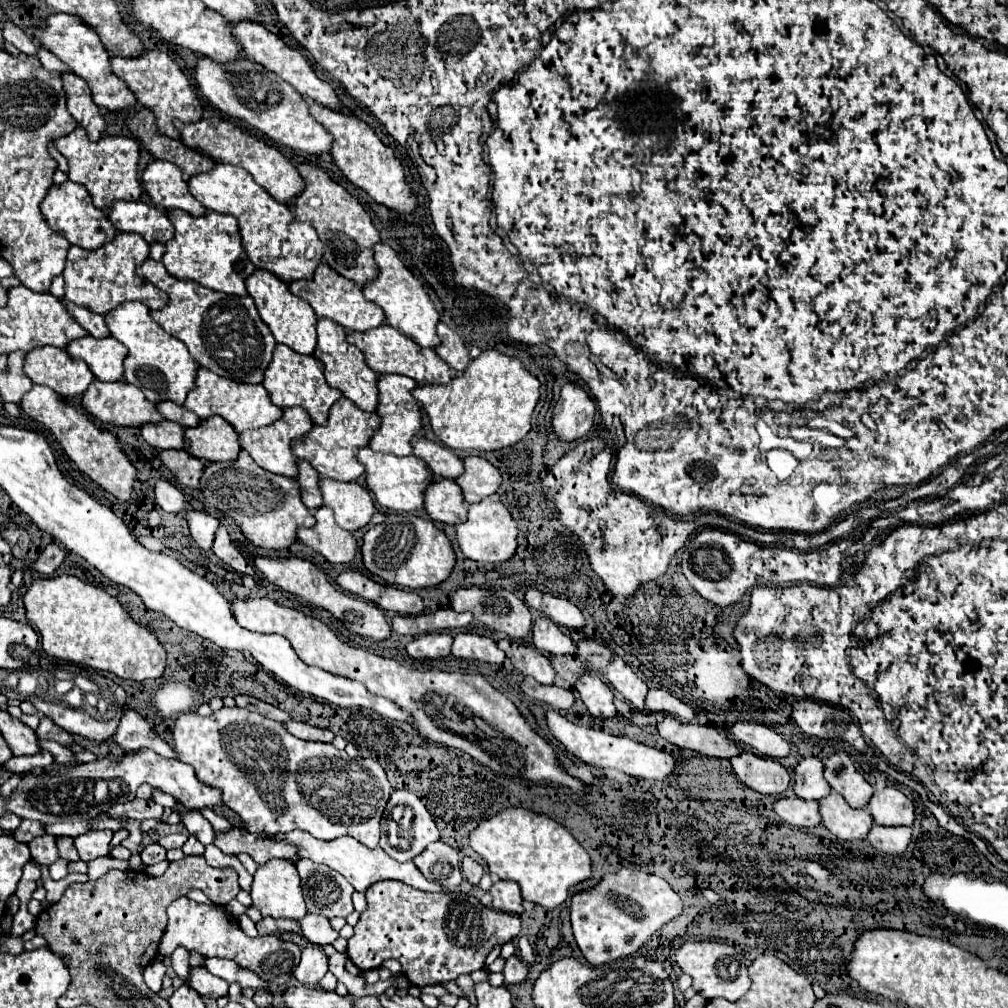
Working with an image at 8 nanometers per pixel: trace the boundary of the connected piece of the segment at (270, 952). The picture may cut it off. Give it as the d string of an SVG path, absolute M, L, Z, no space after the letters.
M179 898L167 908L167 928L159 944L159 954L161 956L171 956L177 946L187 948L189 952L195 950L203 958L229 958L237 962L241 968L247 968L255 972L261 980L273 984L273 986L283 986L289 982L293 976L293 970L299 962L301 948L293 942L281 940L277 936L257 936L249 938L245 932L239 928L239 922L235 916L231 916L225 906L213 906L213 904L199 904L189 898Z

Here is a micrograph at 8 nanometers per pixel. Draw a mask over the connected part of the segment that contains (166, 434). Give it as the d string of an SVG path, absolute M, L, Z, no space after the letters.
M163 420L159 424L145 424L141 426L141 436L149 446L155 446L157 450L169 450L177 448L181 450L185 446L185 428L177 422Z

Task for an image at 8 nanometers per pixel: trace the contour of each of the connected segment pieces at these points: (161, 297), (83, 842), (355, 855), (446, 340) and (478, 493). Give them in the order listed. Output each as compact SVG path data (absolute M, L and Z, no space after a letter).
M119 232L115 236L113 242L101 246L99 250L83 250L79 246L71 246L69 248L69 256L67 256L67 266L63 270L65 276L65 298L77 306L83 306L95 314L107 314L111 310L115 310L119 304L129 302L129 300L139 300L143 304L147 304L151 310L161 310L163 306L167 306L169 298L165 292L161 292L159 288L153 288L153 284L145 282L139 274L137 268L149 258L149 244L145 242L145 238L141 238L139 234L125 234Z
M97 830L97 832L85 832L75 838L75 848L83 862L91 862L95 858L109 854L109 842L113 838L111 830Z
M293 830L289 832L287 836L285 834L275 834L277 840L285 840L289 844L295 844L295 846L301 846L301 852L299 856L301 858L309 858L317 864L325 864L333 870L337 870L341 876L345 876L349 880L349 884L363 892L367 890L371 884L379 882L379 880L399 880L403 884L409 884L417 890L423 890L423 892L447 892L447 888L443 888L441 884L437 882L429 882L419 870L417 866L413 866L413 862L397 862L393 858L387 858L387 854L381 850L381 848L375 848L375 850L369 850L365 846L361 846L361 842L357 842L355 838L349 838L349 836L341 836L337 840L331 840L331 842L323 842L323 840L317 840L313 838L309 832L303 832L303 830Z
M443 322L437 326L437 334L443 340L441 346L435 348L437 356L441 356L453 370L463 372L469 364L469 350L465 346L465 342L461 340L461 336L457 332L453 332L449 326L445 326Z
M471 456L465 458L465 472L457 478L457 482L463 488L465 500L469 504L475 504L487 496L493 496L499 490L501 472L485 458Z

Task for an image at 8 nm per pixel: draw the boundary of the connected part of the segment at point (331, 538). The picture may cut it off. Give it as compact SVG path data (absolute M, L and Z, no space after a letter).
M321 506L315 514L317 524L313 528L303 528L297 532L297 538L319 552L331 564L351 562L357 554L357 540L351 532L337 526L333 518L333 510Z

